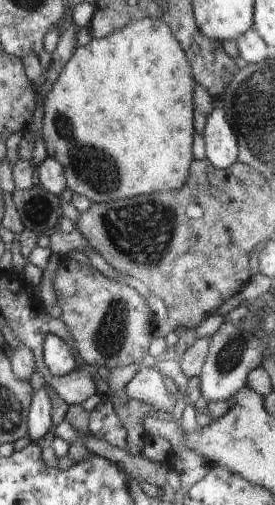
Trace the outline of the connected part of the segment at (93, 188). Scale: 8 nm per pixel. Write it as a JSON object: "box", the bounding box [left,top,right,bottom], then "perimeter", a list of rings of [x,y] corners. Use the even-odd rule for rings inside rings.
{"box":[41,19,194,202],"perimeter":[[[138,19],[122,30],[113,31],[102,39],[93,39],[90,44],[74,50],[72,57],[64,64],[60,75],[51,90],[44,97],[45,117],[41,135],[45,140],[48,156],[56,158],[64,168],[65,180],[74,194],[86,197],[91,202],[116,201],[124,197],[136,197],[154,191],[172,191],[181,189],[188,180],[190,163],[193,161],[192,137],[194,137],[194,115],[192,115],[192,77],[186,50],[179,39],[172,33],[169,25],[162,19]]]}

